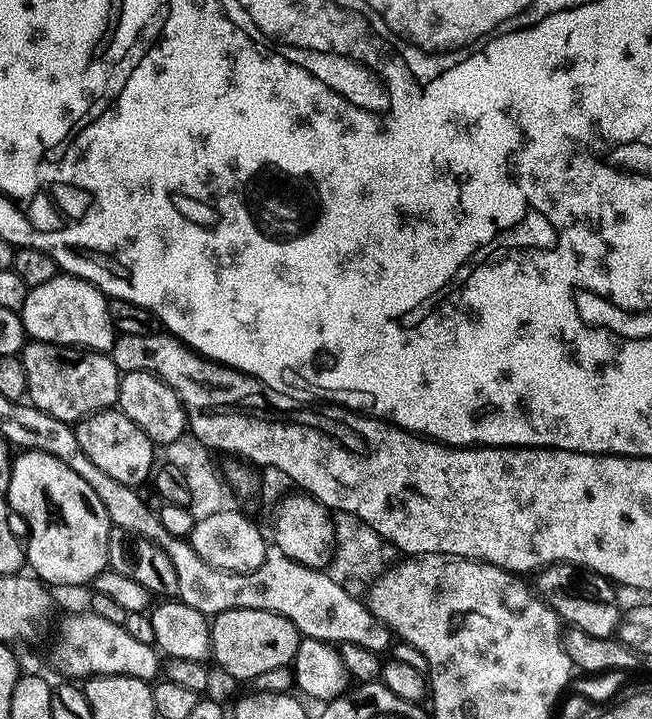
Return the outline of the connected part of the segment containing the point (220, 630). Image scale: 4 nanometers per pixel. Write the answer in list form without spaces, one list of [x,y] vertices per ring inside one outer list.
[[[222,610],[222,614],[211,617],[212,655],[220,667],[219,671],[226,676],[233,676],[237,682],[255,681],[258,674],[266,674],[266,670],[278,670],[289,667],[296,659],[296,651],[302,639],[300,631],[286,618],[274,614],[270,610]]]

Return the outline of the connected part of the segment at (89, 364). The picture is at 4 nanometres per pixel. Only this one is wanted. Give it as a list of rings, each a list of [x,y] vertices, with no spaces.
[[[32,340],[25,343],[19,358],[26,370],[27,399],[35,408],[54,418],[79,422],[94,412],[113,407],[120,399],[122,373],[114,366],[111,355],[67,344]]]

